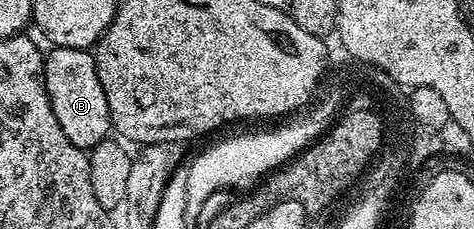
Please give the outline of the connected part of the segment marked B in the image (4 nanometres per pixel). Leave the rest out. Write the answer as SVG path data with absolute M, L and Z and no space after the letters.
M64 46L48 49L43 60L43 87L49 96L53 116L57 116L57 124L61 124L61 132L65 132L77 148L90 152L112 133L109 100L105 100L105 88L101 88L91 50Z

